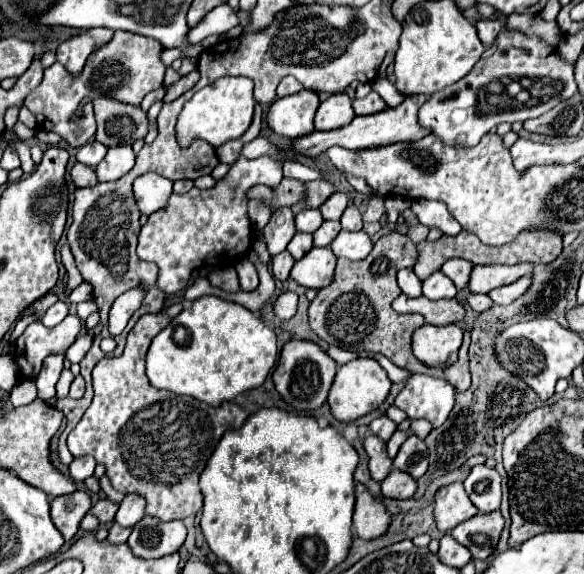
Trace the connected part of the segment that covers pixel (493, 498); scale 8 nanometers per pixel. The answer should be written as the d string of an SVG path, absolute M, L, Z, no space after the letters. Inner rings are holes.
M475 466L469 478L463 482L471 502L477 506L479 512L487 514L499 510L501 506L501 478L497 470L487 466Z

